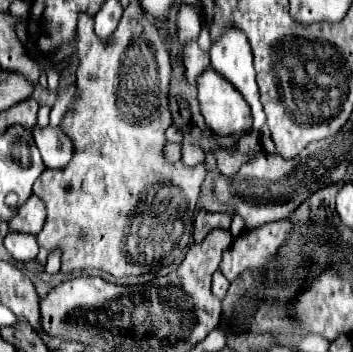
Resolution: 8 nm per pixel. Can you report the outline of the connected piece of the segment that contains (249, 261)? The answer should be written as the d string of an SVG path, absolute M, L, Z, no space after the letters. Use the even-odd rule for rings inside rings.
M277 220L263 224L259 228L251 228L233 238L231 248L223 252L219 270L227 280L235 280L247 268L265 272L271 256L279 252L287 236L291 234L289 220Z

